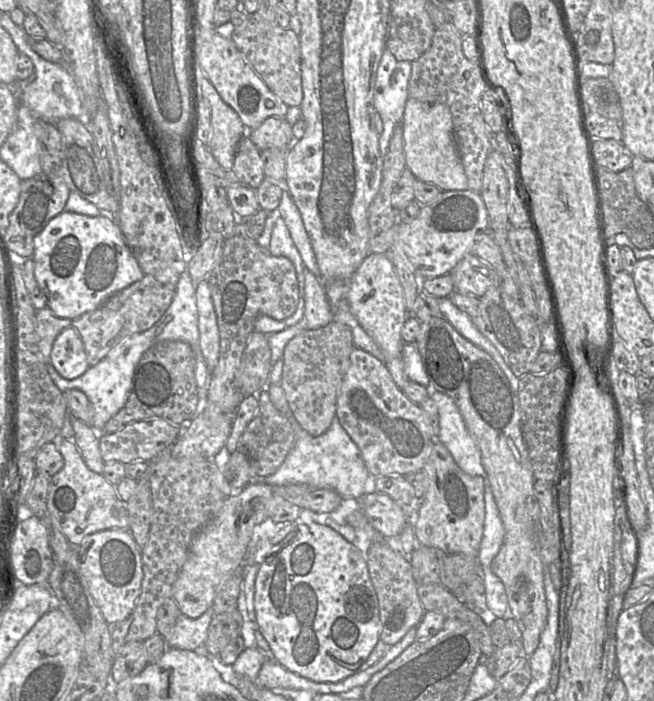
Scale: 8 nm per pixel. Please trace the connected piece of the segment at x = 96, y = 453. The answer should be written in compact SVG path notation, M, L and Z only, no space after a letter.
M69 415L74 430L73 441L80 451L87 467L95 473L102 474L104 460L99 449L100 435L91 426Z

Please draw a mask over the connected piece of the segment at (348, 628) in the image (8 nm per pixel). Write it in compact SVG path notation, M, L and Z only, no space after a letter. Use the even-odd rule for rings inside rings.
M303 523L301 525L296 525L294 526L293 530L279 544L276 544L271 547L271 549L269 550L269 554L265 557L265 559L260 564L257 575L256 575L255 593L254 593L254 608L255 608L255 614L256 614L257 627L258 627L258 630L261 632L261 634L264 636L264 638L269 644L270 656L277 663L279 663L281 666L283 666L287 670L294 672L300 676L303 676L315 682L339 682L355 674L357 671L359 671L359 668L367 660L368 656L374 649L375 645L380 640L381 622L380 622L380 617L379 617L378 599L377 599L376 592L374 590L373 584L369 576L365 553L362 550L360 550L357 546L355 546L353 543L350 543L349 541L347 541L338 532L336 532L335 530L333 530L332 528L326 525L322 525L318 523Z

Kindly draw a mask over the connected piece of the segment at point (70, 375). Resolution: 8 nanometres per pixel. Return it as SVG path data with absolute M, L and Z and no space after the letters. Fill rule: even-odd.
M72 326L58 334L50 358L55 370L69 380L80 377L90 367L81 336Z

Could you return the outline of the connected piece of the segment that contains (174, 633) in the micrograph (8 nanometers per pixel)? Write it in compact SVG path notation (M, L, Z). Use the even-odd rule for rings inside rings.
M211 607L198 618L189 618L180 613L174 627L164 637L167 647L195 651L204 645L213 616Z

